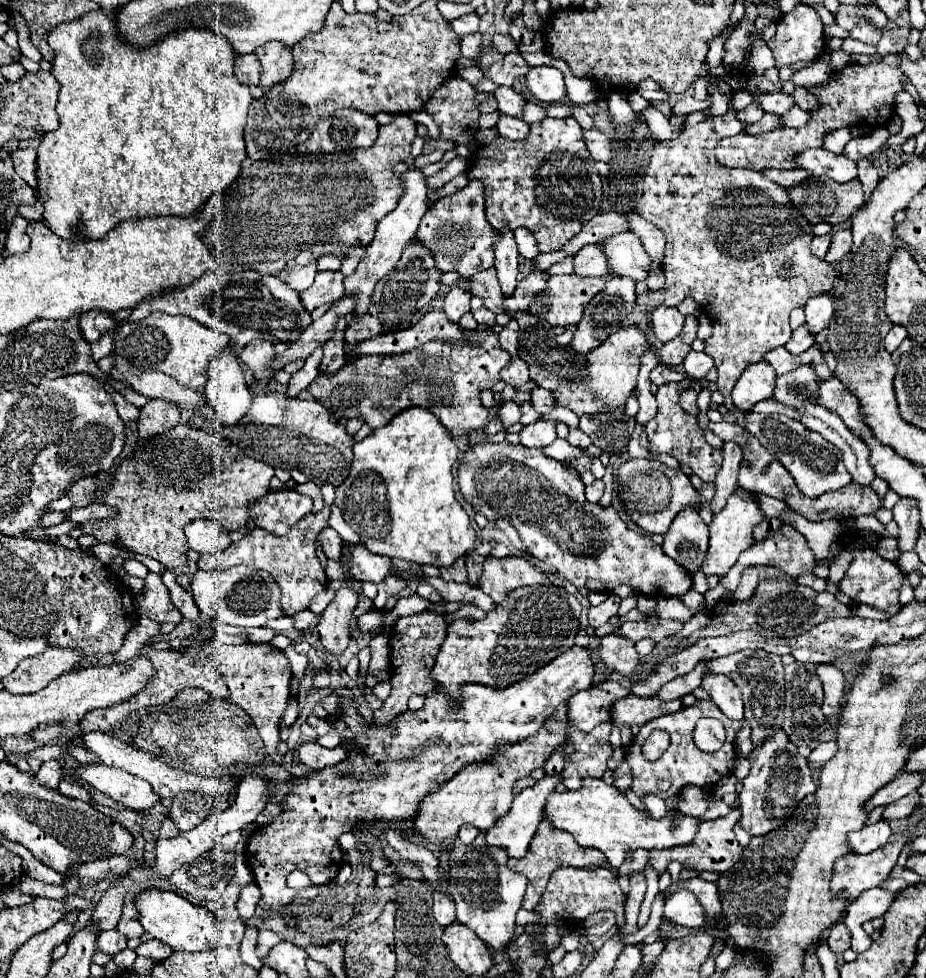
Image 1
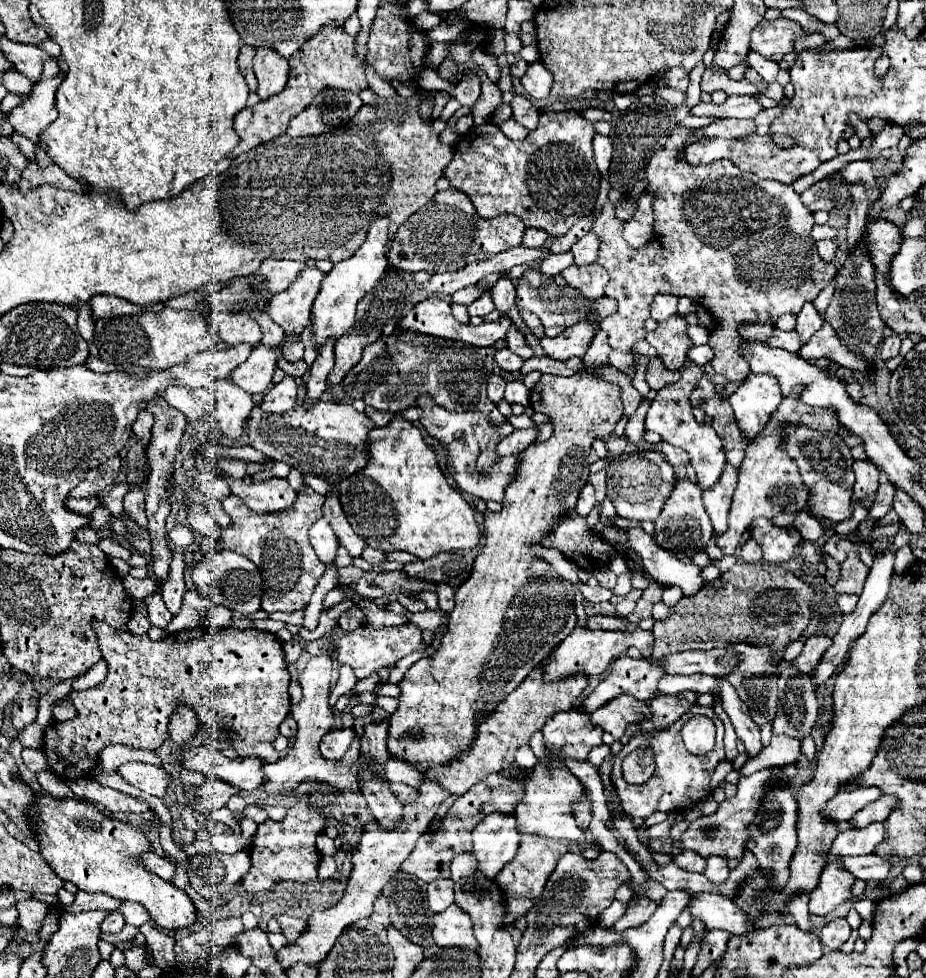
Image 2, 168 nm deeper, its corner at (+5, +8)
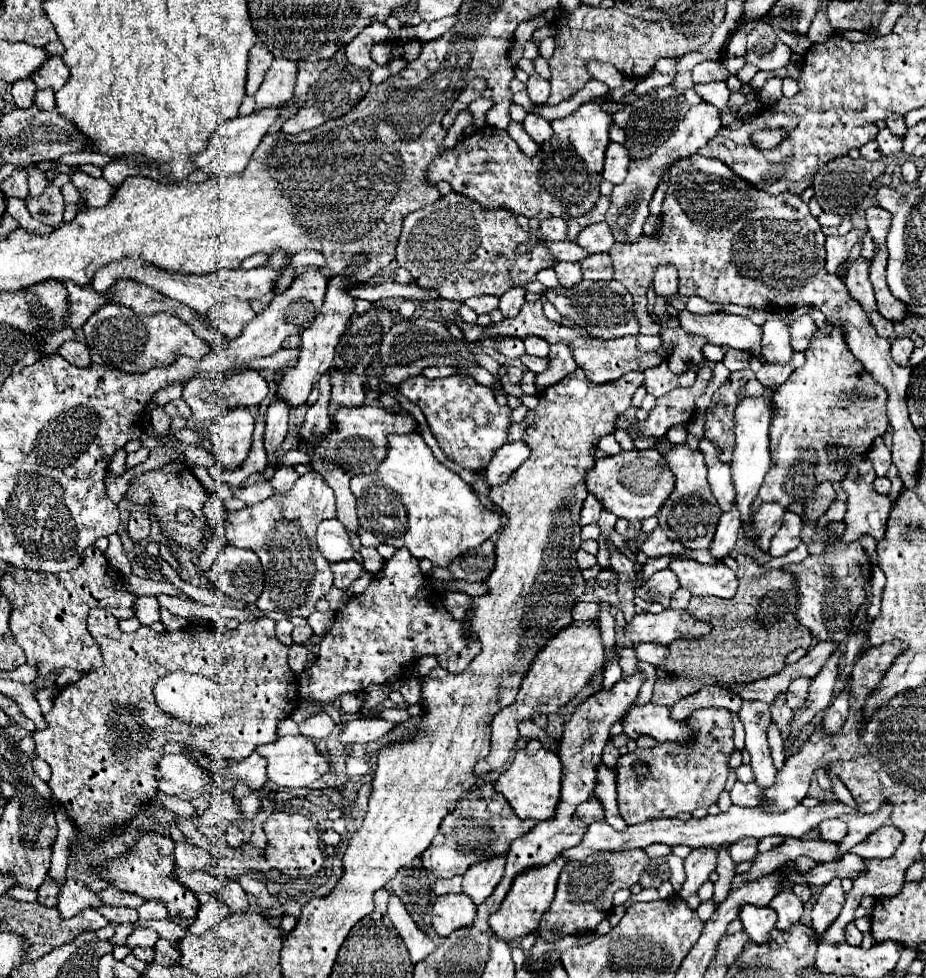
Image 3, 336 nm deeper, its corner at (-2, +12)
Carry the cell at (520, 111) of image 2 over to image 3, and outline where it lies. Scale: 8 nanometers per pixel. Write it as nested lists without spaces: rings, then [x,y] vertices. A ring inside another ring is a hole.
[[[527,113],[525,121],[523,121],[525,131],[541,145],[543,141],[547,141],[547,137],[551,137],[551,125],[549,121],[545,121],[543,117],[539,117],[537,113]]]

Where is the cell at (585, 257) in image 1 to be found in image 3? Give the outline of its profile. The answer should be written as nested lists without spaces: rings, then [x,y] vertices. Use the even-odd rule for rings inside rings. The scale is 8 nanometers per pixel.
[[[601,221],[583,229],[583,233],[579,233],[575,243],[583,247],[587,253],[607,253],[613,247],[615,239],[613,239],[613,233],[609,231],[609,225]]]

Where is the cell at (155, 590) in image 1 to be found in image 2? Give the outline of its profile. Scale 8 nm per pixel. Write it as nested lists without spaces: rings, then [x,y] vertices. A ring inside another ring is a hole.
[[[154,593],[154,595],[146,597],[146,607],[148,607],[148,619],[150,619],[150,623],[154,627],[166,629],[166,625],[172,621],[172,615],[170,615],[170,611],[164,605],[162,595]]]

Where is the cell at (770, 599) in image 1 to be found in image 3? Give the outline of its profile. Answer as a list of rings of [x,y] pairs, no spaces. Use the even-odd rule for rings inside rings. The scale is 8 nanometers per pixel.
[[[751,555],[735,557],[739,569],[739,589],[735,597],[691,597],[687,605],[687,613],[699,621],[711,625],[711,633],[701,637],[677,639],[669,645],[671,659],[667,665],[661,665],[659,671],[667,675],[657,675],[653,703],[671,707],[675,701],[685,695],[697,693],[705,685],[725,685],[733,681],[755,681],[763,677],[771,677],[785,667],[785,657],[803,647],[809,649],[813,645],[811,631],[801,627],[795,619],[799,607],[799,595],[795,587],[795,577],[783,569],[765,569]]]

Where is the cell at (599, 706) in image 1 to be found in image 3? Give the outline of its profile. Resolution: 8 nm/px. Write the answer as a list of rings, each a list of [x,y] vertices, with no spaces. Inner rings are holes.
[[[631,705],[631,709],[623,717],[623,733],[631,739],[637,739],[641,733],[651,735],[657,743],[677,741],[685,745],[691,739],[691,731],[687,731],[683,721],[673,721],[669,717],[669,709],[661,705]]]

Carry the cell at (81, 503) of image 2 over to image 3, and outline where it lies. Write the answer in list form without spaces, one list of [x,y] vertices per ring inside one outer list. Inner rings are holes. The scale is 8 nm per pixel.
[[[121,449],[119,453],[115,453],[115,457],[113,457],[111,463],[109,463],[109,475],[119,477],[119,475],[123,475],[123,473],[127,471],[127,467],[125,467],[125,457],[127,457],[125,449]]]

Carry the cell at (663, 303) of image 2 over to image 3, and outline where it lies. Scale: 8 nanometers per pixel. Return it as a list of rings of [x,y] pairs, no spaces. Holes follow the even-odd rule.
[[[663,265],[655,271],[655,279],[653,279],[653,287],[655,287],[655,295],[665,299],[667,305],[671,305],[677,297],[677,273],[675,269],[671,269],[671,265]]]

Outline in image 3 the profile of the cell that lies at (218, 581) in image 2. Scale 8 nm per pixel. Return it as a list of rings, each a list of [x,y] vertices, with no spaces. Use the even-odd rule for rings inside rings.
[[[223,547],[207,571],[207,579],[223,595],[243,603],[255,603],[263,591],[263,567],[249,549]]]

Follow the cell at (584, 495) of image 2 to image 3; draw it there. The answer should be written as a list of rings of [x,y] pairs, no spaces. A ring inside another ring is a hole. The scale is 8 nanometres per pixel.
[[[587,495],[585,503],[583,503],[583,509],[581,509],[581,525],[587,525],[587,523],[593,523],[599,519],[599,513],[603,509],[603,503],[599,497],[595,495]]]

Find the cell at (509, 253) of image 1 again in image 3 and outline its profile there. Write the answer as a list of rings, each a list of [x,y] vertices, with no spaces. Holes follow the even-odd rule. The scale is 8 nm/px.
[[[513,287],[501,297],[499,309],[501,309],[503,317],[515,317],[515,313],[519,313],[523,303],[525,303],[525,291],[521,287]]]

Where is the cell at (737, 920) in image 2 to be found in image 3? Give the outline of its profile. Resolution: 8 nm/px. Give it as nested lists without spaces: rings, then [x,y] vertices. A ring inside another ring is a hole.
[[[743,905],[739,909],[739,921],[743,923],[745,933],[755,943],[763,943],[769,939],[769,931],[775,927],[775,911],[769,907],[755,907],[755,905]]]

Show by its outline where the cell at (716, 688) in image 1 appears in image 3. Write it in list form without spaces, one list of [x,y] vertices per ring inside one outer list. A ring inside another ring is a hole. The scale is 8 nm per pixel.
[[[743,701],[737,715],[745,727],[745,747],[751,753],[755,783],[759,787],[769,787],[775,781],[775,767],[767,743],[767,729],[771,725],[769,705],[763,701]]]

